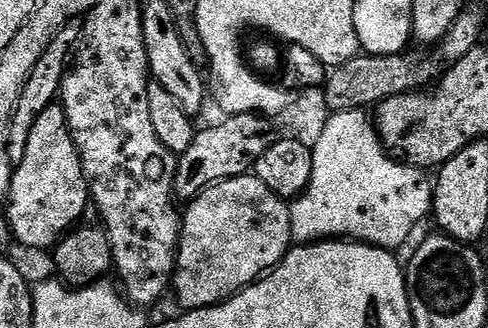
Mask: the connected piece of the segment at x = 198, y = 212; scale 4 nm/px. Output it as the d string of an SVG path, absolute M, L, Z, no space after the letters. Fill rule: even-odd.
M251 173L215 182L187 203L180 224L176 273L171 289L185 311L219 306L252 285L282 261L293 245L292 225L285 199L278 197Z

